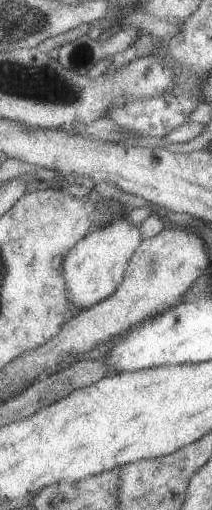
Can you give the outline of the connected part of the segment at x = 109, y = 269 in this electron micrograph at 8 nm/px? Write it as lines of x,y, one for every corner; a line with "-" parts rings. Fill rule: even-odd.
126,217
105,227
100,227
83,240
67,255
63,265
63,276
72,302
80,309
94,307
118,291
124,283
132,256
143,244
140,225
130,224

